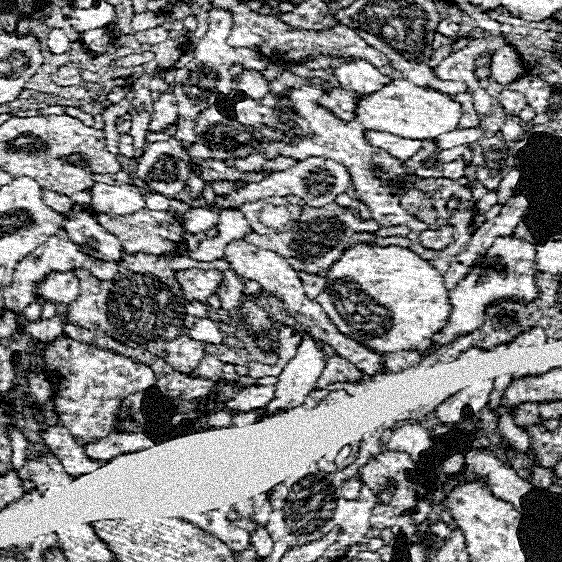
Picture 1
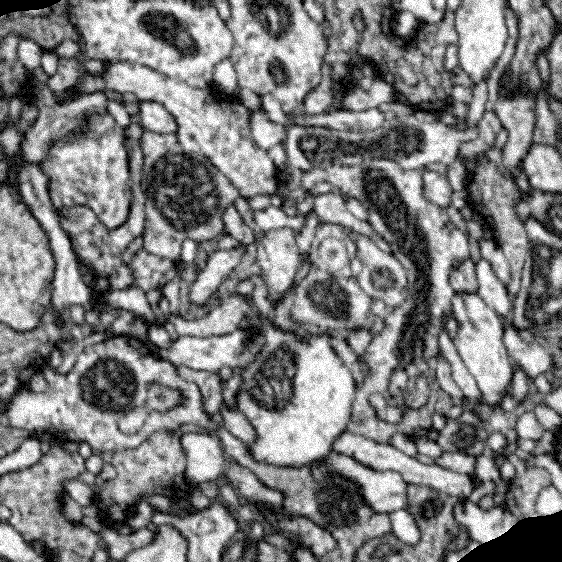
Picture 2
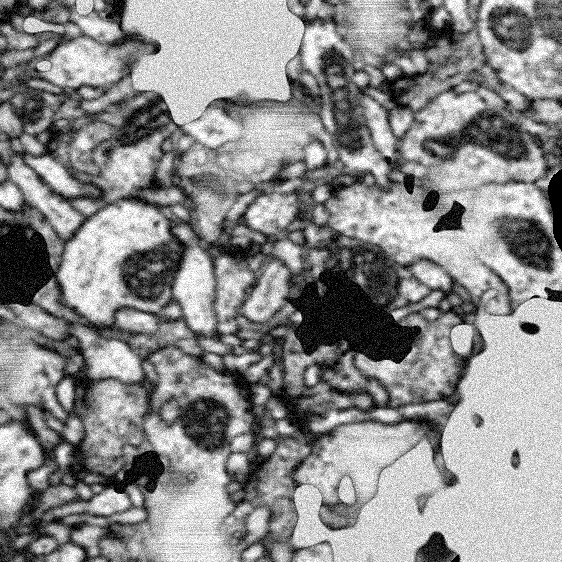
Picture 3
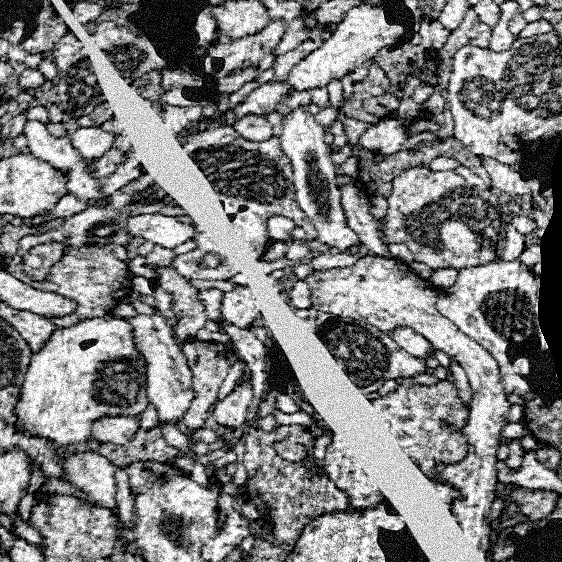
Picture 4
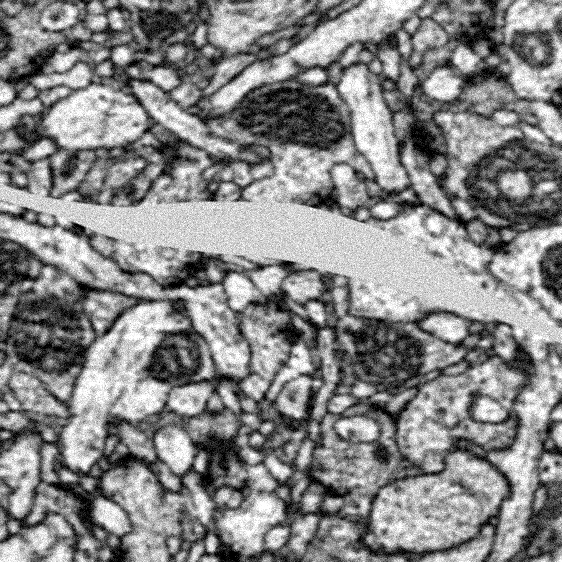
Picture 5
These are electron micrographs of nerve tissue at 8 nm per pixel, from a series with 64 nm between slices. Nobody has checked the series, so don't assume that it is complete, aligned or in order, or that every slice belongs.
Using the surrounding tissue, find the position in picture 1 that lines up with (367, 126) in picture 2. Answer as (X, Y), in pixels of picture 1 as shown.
(170, 114)

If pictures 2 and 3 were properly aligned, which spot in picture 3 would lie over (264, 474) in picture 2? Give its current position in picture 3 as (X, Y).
(70, 309)

